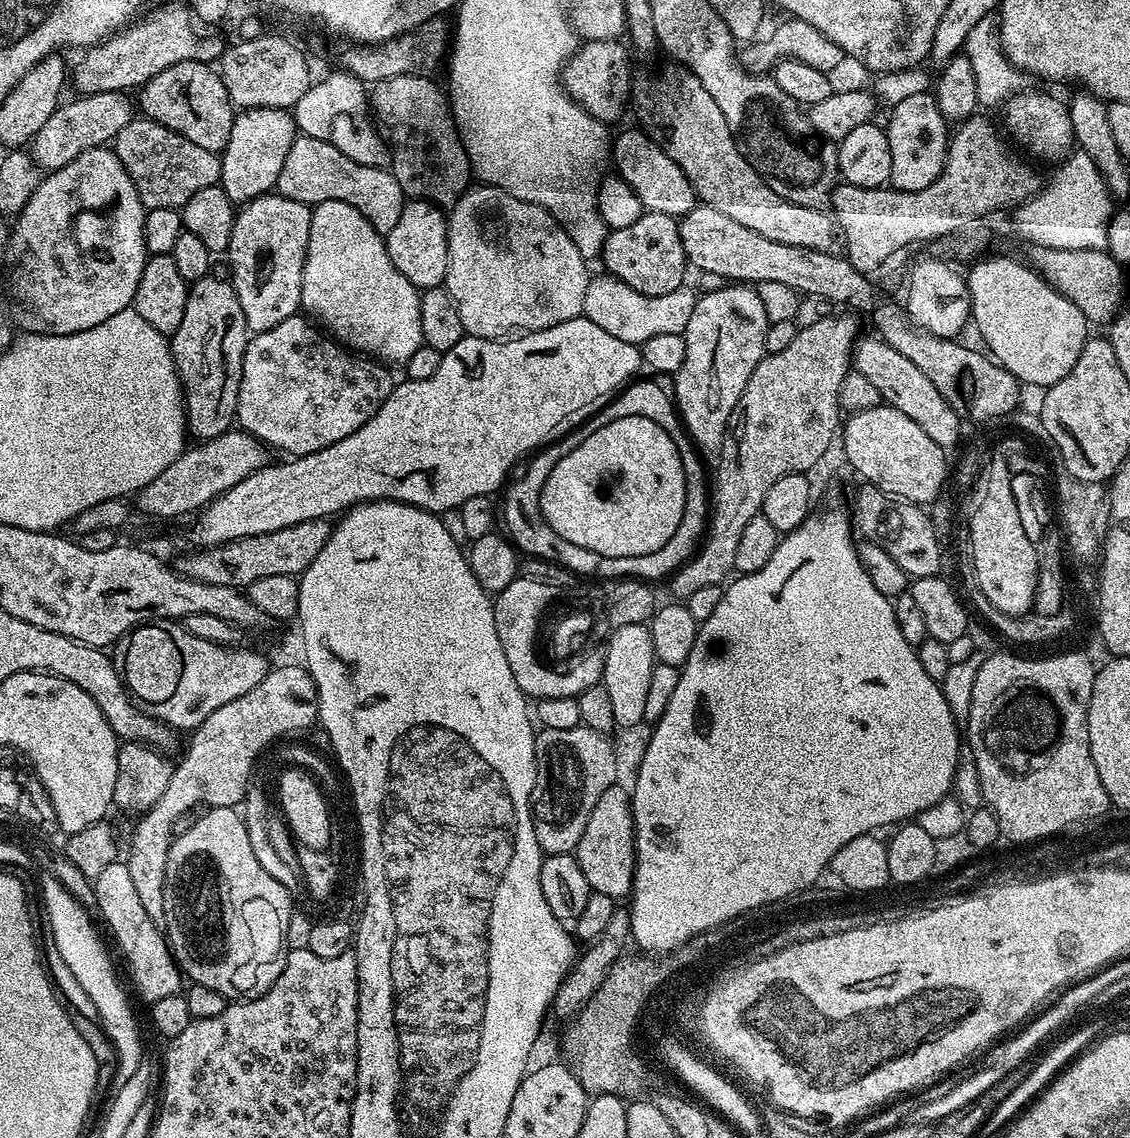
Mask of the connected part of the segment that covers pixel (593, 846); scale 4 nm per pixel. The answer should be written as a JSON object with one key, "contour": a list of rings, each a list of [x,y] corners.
{"contour":[[[613,786],[594,802],[594,810],[590,810],[590,822],[586,822],[586,830],[582,830],[582,838],[575,850],[578,866],[582,866],[582,874],[586,874],[586,882],[590,882],[593,892],[606,894],[611,900],[619,901],[620,896],[627,897],[632,891],[632,879],[636,869],[636,831],[632,817],[632,797],[627,787]]]}

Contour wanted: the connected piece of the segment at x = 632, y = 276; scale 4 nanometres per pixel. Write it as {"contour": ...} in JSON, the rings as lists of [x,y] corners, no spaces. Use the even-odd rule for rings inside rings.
{"contour":[[[645,211],[644,216],[634,222],[634,226],[609,231],[602,253],[603,260],[603,271],[607,275],[648,296],[662,296],[685,287],[684,275],[690,272],[677,217],[657,212]]]}

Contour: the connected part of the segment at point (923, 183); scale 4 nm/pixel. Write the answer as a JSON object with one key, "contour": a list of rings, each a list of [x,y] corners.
{"contour":[[[931,91],[913,94],[902,102],[891,105],[886,123],[888,139],[892,141],[891,187],[897,192],[926,190],[942,174],[948,157],[950,124],[939,109],[935,95]]]}

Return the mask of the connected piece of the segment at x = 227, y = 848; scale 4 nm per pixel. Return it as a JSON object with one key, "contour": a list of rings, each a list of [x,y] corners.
{"contour":[[[208,808],[198,818],[198,822],[194,822],[194,826],[190,826],[190,830],[186,830],[186,834],[173,839],[166,858],[166,922],[163,927],[166,929],[169,945],[176,957],[176,963],[180,966],[181,973],[191,983],[210,986],[210,990],[218,990],[218,994],[222,994],[232,1002],[266,994],[266,990],[270,990],[270,986],[274,986],[274,982],[278,982],[278,974],[282,974],[290,951],[288,927],[294,911],[291,899],[293,900],[293,897],[289,891],[274,878],[270,878],[265,870],[262,870],[262,865],[254,856],[253,847],[250,846],[250,837],[243,815],[236,808]]]}

